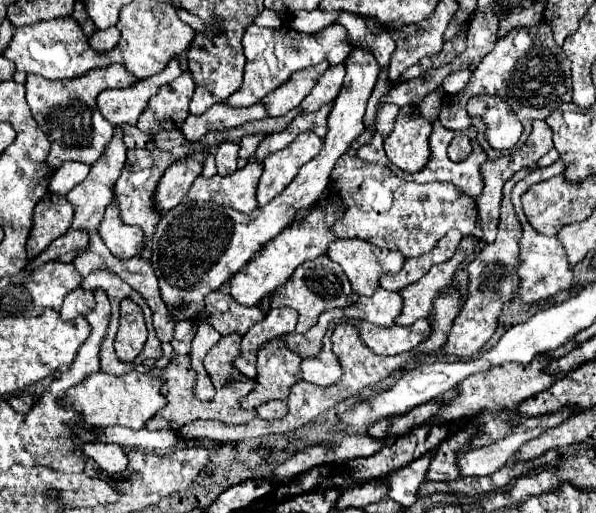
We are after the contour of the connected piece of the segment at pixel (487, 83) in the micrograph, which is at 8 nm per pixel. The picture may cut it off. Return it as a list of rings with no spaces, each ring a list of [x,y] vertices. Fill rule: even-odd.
[[[541,21],[533,27],[517,27],[509,31],[503,39],[495,43],[495,49],[479,63],[473,71],[469,87],[463,95],[443,99],[443,107],[439,113],[439,121],[447,129],[467,129],[473,125],[473,117],[467,115],[465,105],[471,95],[491,93],[509,99],[511,109],[517,113],[519,121],[523,123],[521,145],[527,141],[531,133],[531,123],[535,119],[545,119],[553,109],[559,109],[563,103],[571,103],[571,61],[565,57],[563,49],[555,43],[551,25]],[[463,97],[463,99],[461,99]]]

